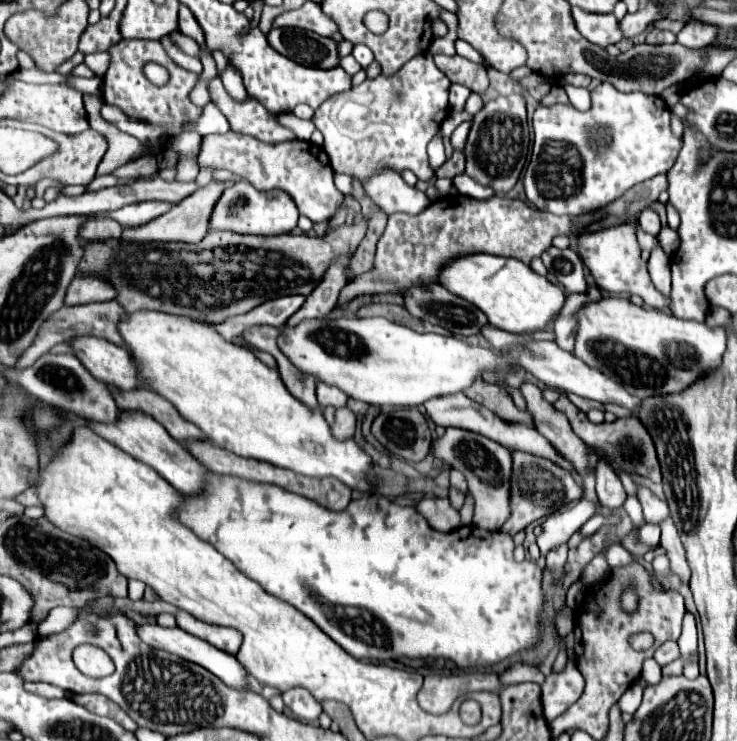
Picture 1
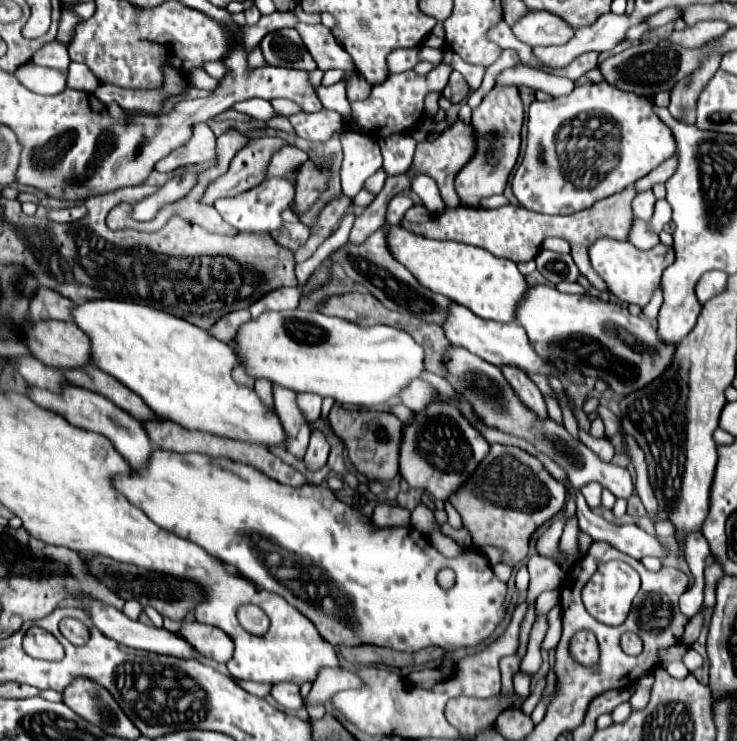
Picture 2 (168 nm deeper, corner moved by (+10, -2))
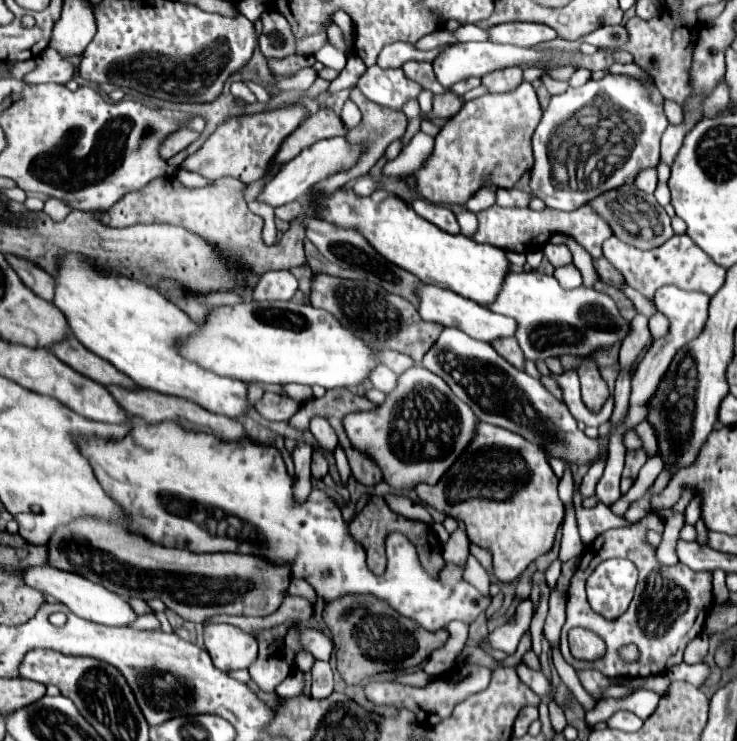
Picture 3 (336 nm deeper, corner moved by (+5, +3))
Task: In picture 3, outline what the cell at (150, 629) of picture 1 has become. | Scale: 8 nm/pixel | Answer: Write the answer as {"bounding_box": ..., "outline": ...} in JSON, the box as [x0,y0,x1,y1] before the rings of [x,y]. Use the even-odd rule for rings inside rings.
{"bounding_box":[23,566,137,626],"outline":[[[37,566],[23,574],[25,582],[37,590],[41,590],[45,596],[53,596],[61,604],[65,604],[73,614],[79,618],[85,618],[89,622],[105,624],[105,626],[131,626],[137,620],[137,614],[131,610],[127,600],[117,596],[115,592],[107,590],[105,586],[99,586],[79,574],[71,574],[65,570],[57,570],[53,566]]]}

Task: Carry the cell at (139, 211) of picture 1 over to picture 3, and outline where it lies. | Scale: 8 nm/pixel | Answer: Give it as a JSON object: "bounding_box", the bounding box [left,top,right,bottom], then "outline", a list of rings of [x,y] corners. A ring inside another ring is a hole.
{"bounding_box":[179,102,305,184],"outline":[[[297,102],[293,106],[273,110],[273,112],[229,118],[209,136],[209,140],[203,144],[201,150],[191,154],[179,166],[179,170],[187,170],[187,172],[199,174],[209,180],[233,176],[245,184],[255,182],[257,178],[261,178],[265,174],[267,158],[271,158],[271,154],[275,154],[275,150],[279,148],[279,142],[283,142],[283,138],[287,138],[287,134],[291,134],[291,130],[295,130],[301,124],[303,110],[305,110],[303,102]]]}

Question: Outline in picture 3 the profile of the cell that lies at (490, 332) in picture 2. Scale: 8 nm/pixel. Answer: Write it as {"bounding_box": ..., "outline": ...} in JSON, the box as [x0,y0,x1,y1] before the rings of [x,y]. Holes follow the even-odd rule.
{"bounding_box":[419,284,517,344],"outline":[[[425,284],[423,294],[419,298],[421,298],[419,314],[421,314],[423,320],[439,322],[443,326],[455,326],[455,328],[463,330],[465,334],[469,334],[471,338],[477,338],[477,340],[483,340],[483,342],[491,344],[491,342],[495,342],[499,338],[513,338],[517,334],[517,324],[515,324],[513,318],[497,314],[497,312],[491,312],[489,308],[479,306],[477,302],[467,300],[467,298],[463,298],[463,296],[451,292],[451,290]]]}

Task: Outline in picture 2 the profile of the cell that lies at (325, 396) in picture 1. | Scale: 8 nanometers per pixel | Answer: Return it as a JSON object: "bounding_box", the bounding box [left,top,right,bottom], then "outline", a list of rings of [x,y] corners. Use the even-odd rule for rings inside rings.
{"bounding_box":[298,393,322,423],"outline":[[[298,393],[298,407],[302,407],[302,415],[306,415],[308,423],[318,421],[320,417],[320,407],[322,407],[322,397],[312,395],[312,393]]]}

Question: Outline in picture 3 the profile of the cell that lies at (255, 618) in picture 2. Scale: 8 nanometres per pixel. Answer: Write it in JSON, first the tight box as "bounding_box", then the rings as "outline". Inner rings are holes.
{"bounding_box":[49,518,291,624],"outline":[[[91,518],[71,522],[71,526],[53,534],[49,558],[51,566],[97,582],[125,600],[141,598],[149,602],[159,598],[183,620],[201,624],[219,614],[269,616],[283,602],[283,590],[291,580],[287,566],[267,564],[263,558],[239,552],[195,554],[183,548],[165,548]]]}

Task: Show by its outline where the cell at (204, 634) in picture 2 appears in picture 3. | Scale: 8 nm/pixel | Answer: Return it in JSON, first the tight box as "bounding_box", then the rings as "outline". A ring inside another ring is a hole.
{"bounding_box":[205,624,257,670],"outline":[[[205,624],[205,648],[219,670],[247,668],[257,658],[257,642],[251,634],[231,624]]]}

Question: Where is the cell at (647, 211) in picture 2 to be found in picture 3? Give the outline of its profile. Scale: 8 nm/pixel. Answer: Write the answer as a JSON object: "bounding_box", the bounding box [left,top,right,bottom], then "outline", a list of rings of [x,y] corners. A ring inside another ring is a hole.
{"bounding_box":[635,170,657,194],"outline":[[[643,170],[643,174],[639,174],[639,178],[635,180],[635,186],[645,194],[653,194],[657,188],[657,170]]]}

